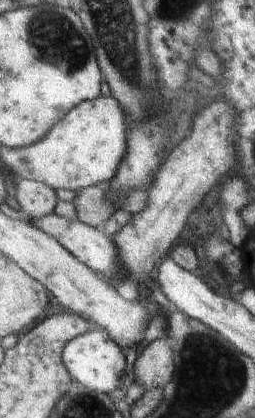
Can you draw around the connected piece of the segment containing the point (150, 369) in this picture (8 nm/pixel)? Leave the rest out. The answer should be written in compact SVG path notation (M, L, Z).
M168 335L144 345L135 363L134 382L138 381L146 391L154 387L166 387L175 377L177 363L175 349Z

